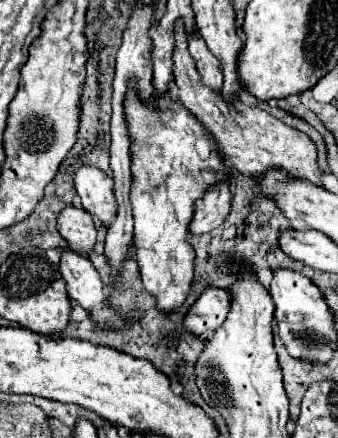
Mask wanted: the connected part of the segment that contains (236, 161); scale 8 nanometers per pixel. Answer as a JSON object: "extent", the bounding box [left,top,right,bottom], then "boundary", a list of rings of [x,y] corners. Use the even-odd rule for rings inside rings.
{"extent":[172,21,322,183],"boundary":[[[176,21],[174,37],[176,37],[176,47],[172,53],[172,61],[174,61],[174,79],[176,79],[176,85],[180,91],[178,99],[216,137],[216,143],[226,157],[226,165],[238,169],[240,173],[248,173],[248,175],[260,175],[270,167],[278,167],[278,169],[286,169],[292,177],[300,177],[300,179],[318,183],[322,171],[318,169],[318,163],[316,163],[314,143],[304,133],[296,131],[294,127],[284,125],[282,121],[274,119],[264,109],[248,107],[248,105],[240,103],[240,99],[224,101],[224,97],[220,93],[206,89],[206,85],[202,85],[202,81],[198,77],[194,59],[188,53],[186,31],[184,31],[182,21]]]}

